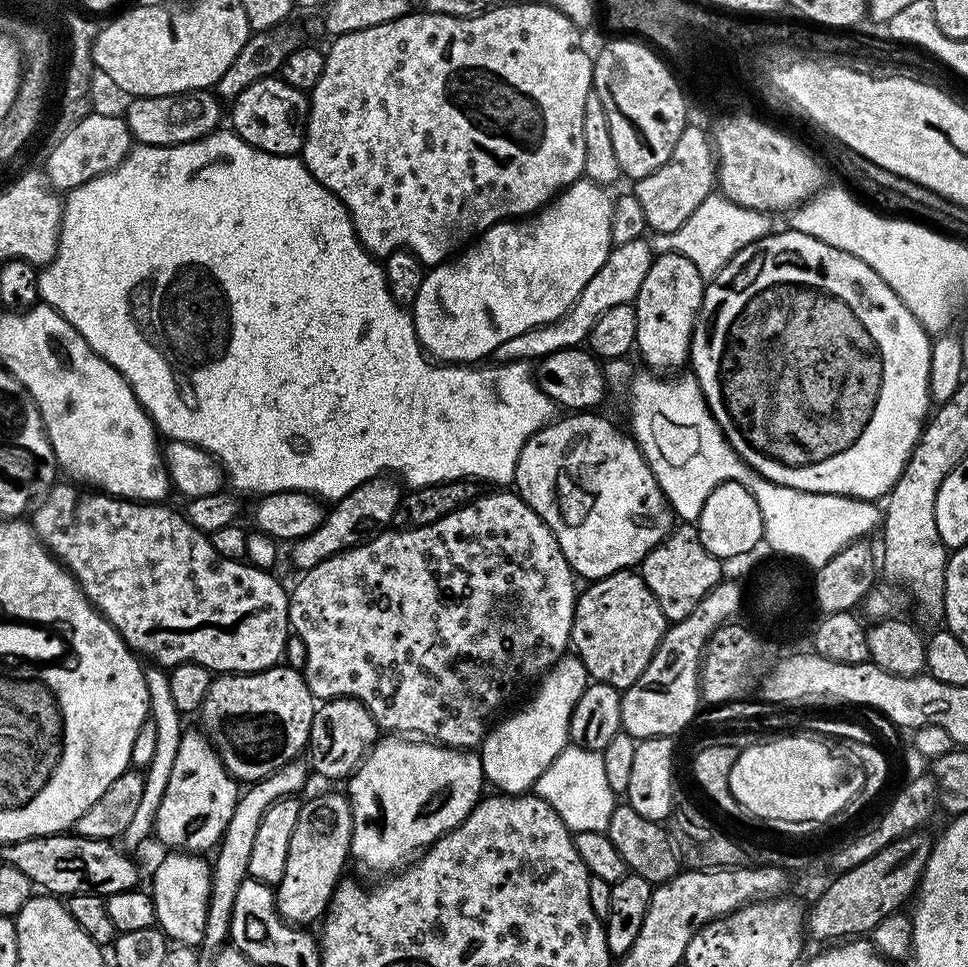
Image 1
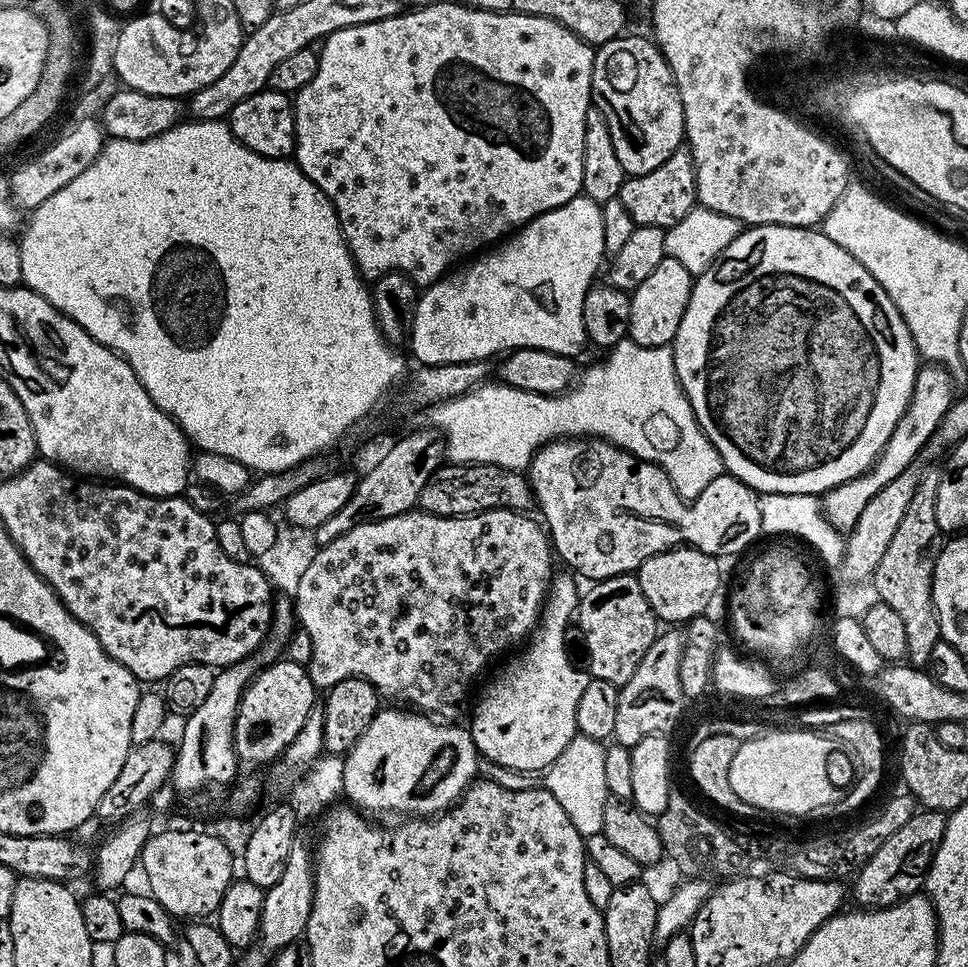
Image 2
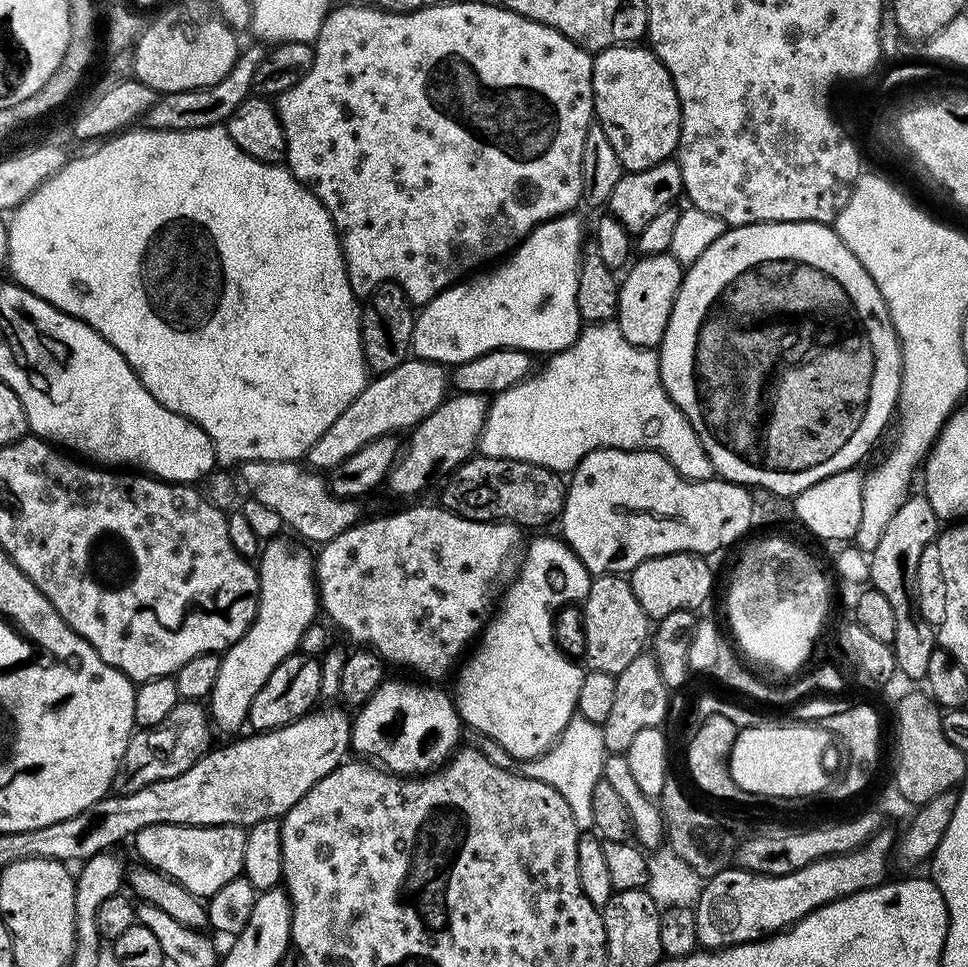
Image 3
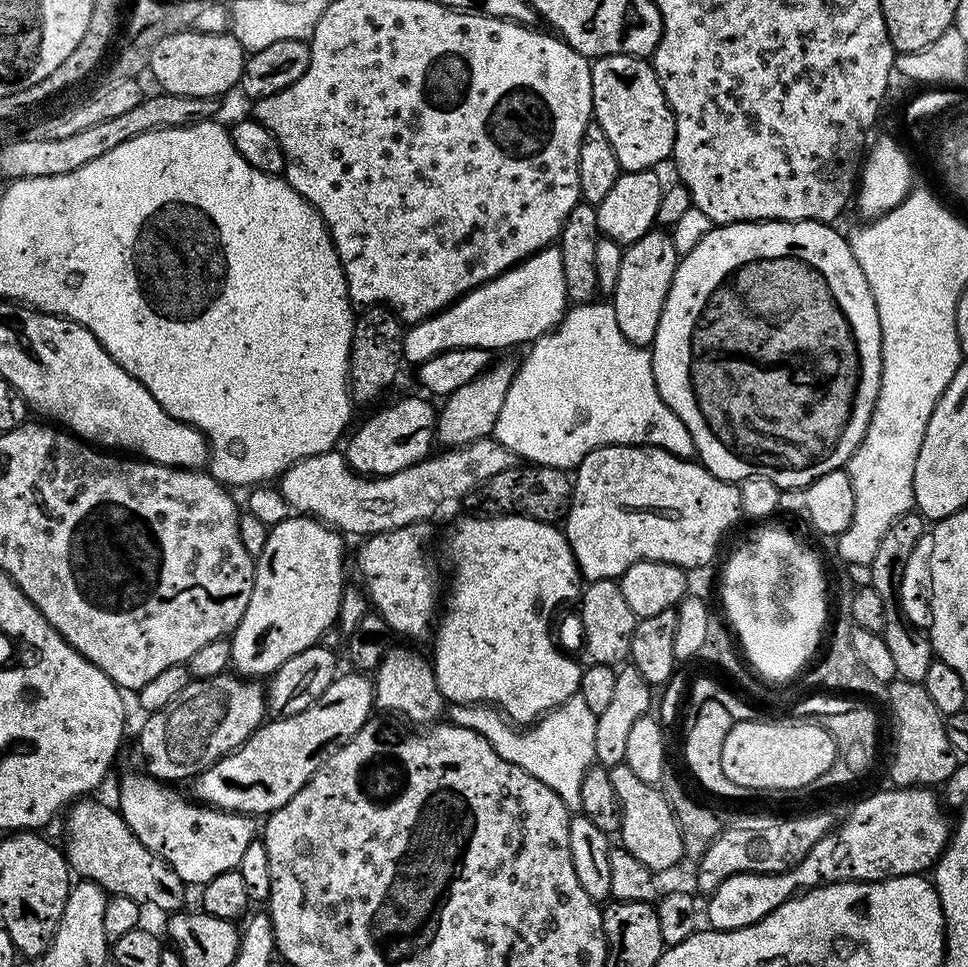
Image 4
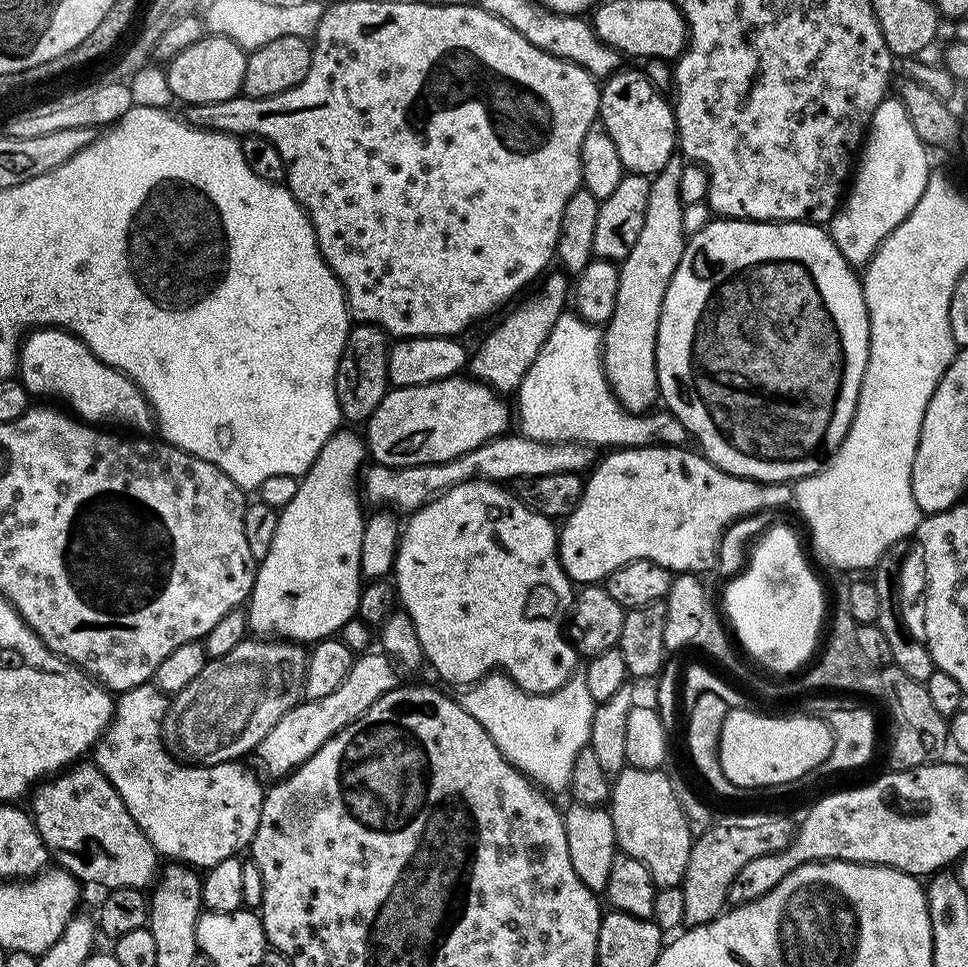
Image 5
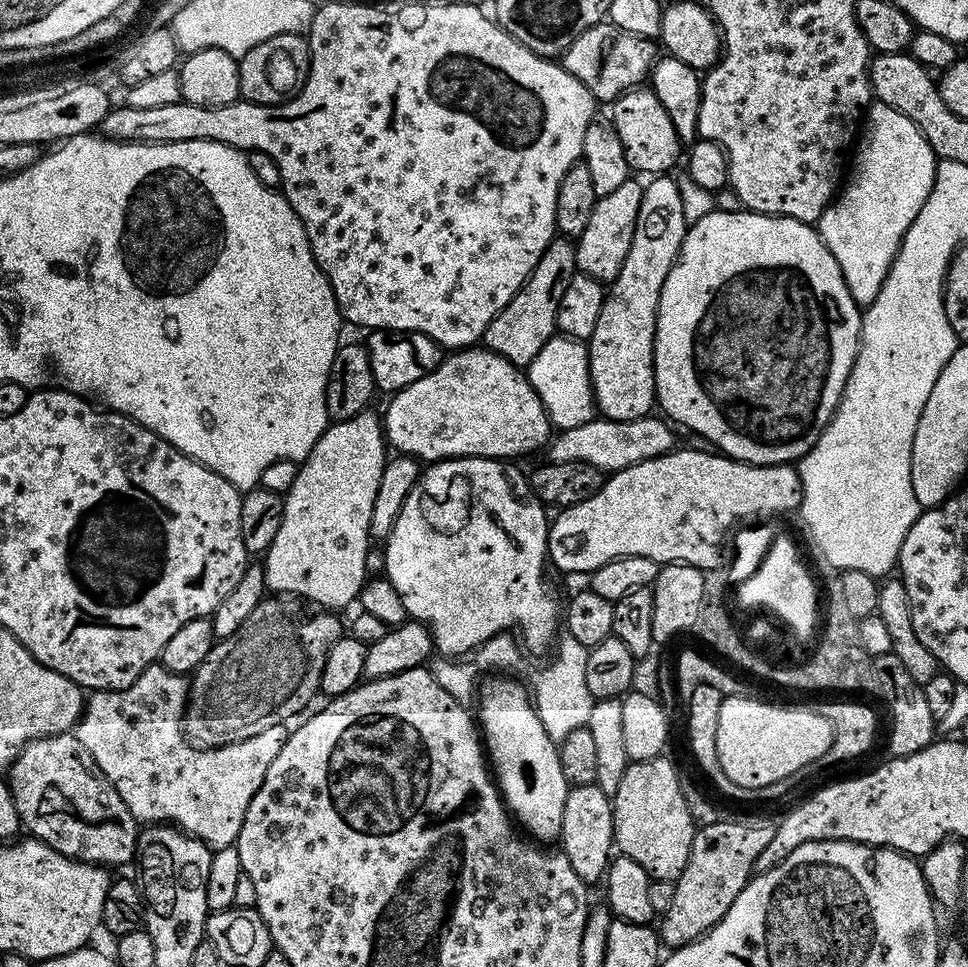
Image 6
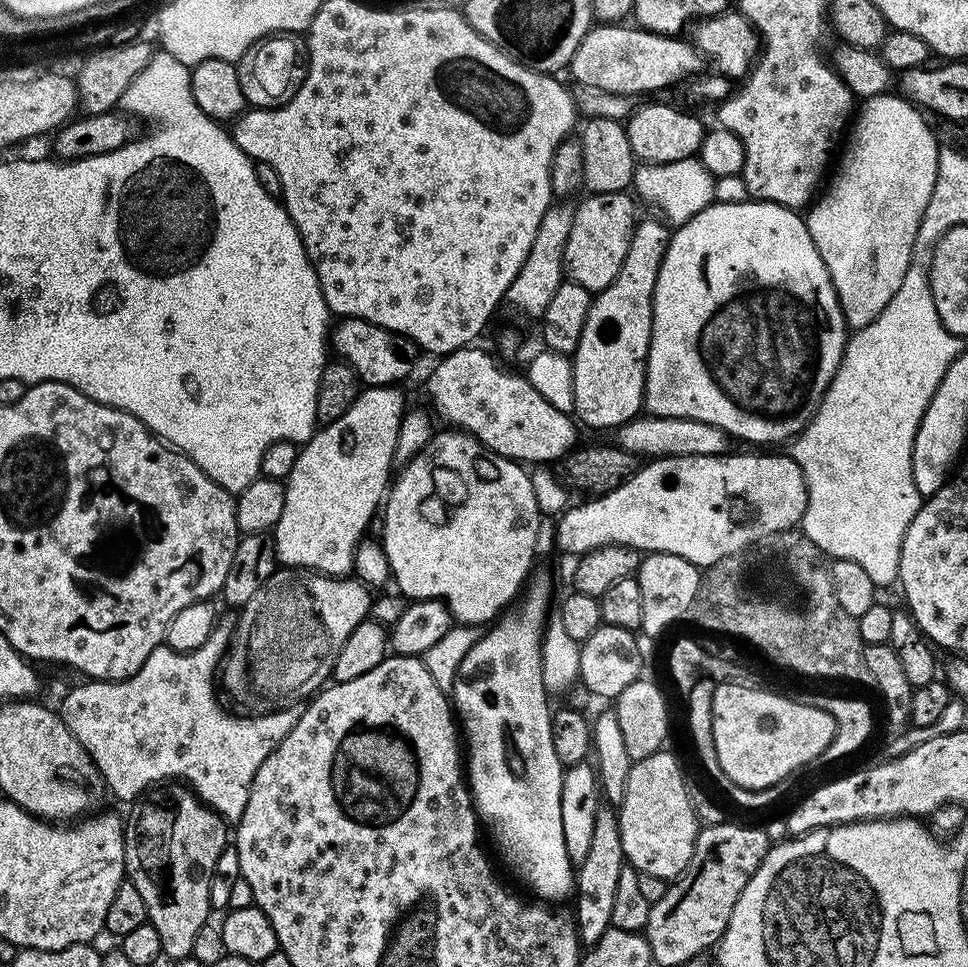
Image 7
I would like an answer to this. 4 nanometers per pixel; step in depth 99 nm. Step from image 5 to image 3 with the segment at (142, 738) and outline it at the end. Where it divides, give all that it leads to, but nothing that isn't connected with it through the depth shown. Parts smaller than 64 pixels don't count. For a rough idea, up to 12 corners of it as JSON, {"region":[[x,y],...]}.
{"region":[[156,824],[143,863],[207,898],[244,871],[234,825]]}

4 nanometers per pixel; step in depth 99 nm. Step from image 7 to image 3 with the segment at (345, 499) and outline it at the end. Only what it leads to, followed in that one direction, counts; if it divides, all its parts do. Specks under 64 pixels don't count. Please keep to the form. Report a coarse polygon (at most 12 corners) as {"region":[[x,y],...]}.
{"region":[[277,538],[260,601],[220,656],[217,733],[245,727],[258,690],[317,619],[313,557]]}

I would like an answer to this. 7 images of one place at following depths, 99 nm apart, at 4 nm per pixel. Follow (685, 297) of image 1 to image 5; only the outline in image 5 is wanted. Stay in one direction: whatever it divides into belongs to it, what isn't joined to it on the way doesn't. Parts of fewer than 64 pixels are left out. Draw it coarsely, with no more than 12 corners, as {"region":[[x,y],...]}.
{"region":[[673,154],[619,265],[602,332],[616,400],[658,400],[656,335],[686,233]]}

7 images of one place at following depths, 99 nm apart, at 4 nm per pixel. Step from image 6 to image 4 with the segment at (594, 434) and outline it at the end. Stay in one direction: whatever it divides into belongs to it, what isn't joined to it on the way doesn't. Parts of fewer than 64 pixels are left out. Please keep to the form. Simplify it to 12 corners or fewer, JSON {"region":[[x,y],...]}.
{"region":[[494,438],[362,476],[343,451],[279,476],[293,513],[349,537],[431,521],[518,457]]}

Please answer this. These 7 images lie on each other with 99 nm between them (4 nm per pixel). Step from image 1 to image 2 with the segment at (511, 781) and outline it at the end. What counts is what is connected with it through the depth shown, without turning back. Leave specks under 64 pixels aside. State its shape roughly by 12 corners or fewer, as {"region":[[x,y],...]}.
{"region":[[553,575],[538,627],[489,682],[472,741],[543,773],[578,734],[590,676],[564,631],[581,597]]}

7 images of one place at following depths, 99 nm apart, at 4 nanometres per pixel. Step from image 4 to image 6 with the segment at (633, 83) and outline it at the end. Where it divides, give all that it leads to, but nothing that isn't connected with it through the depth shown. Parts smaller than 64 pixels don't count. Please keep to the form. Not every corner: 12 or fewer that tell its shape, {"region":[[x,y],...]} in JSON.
{"region":[[648,86],[611,101],[633,173],[668,174],[682,145]]}

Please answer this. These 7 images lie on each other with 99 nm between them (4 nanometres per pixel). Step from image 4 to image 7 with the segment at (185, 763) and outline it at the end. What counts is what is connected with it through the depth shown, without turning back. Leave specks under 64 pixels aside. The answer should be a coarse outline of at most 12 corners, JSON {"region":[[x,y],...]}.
{"region":[[277,567],[235,617],[222,688],[252,714],[307,701],[374,601]]}

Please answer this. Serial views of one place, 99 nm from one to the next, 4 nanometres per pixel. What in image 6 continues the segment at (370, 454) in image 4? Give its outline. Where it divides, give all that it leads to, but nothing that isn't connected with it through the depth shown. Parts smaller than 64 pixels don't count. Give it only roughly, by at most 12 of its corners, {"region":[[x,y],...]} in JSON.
{"region":[[445,355],[382,412],[420,462],[507,461],[554,432],[525,373]]}

